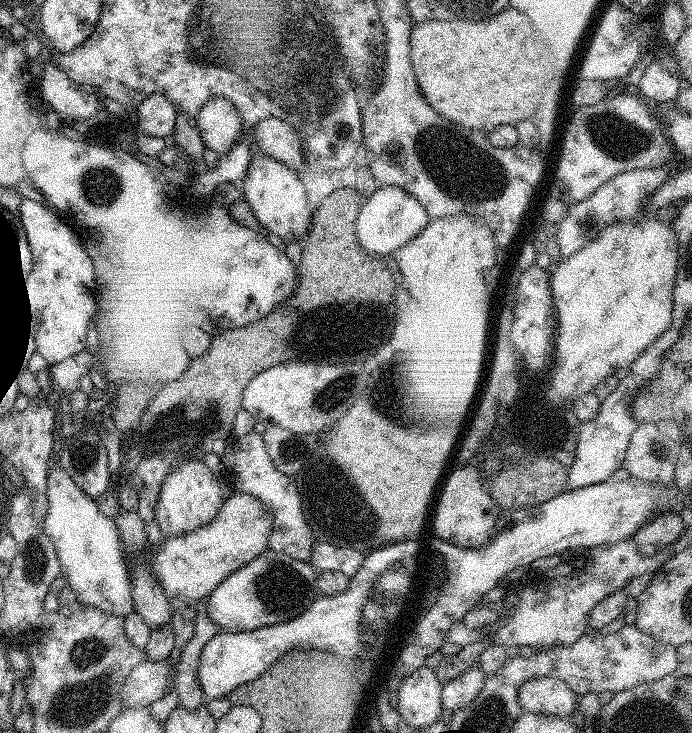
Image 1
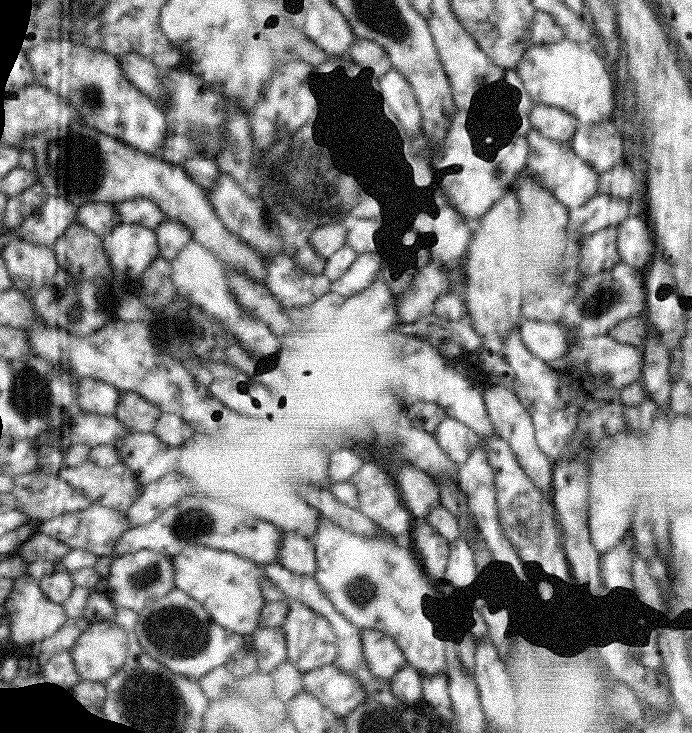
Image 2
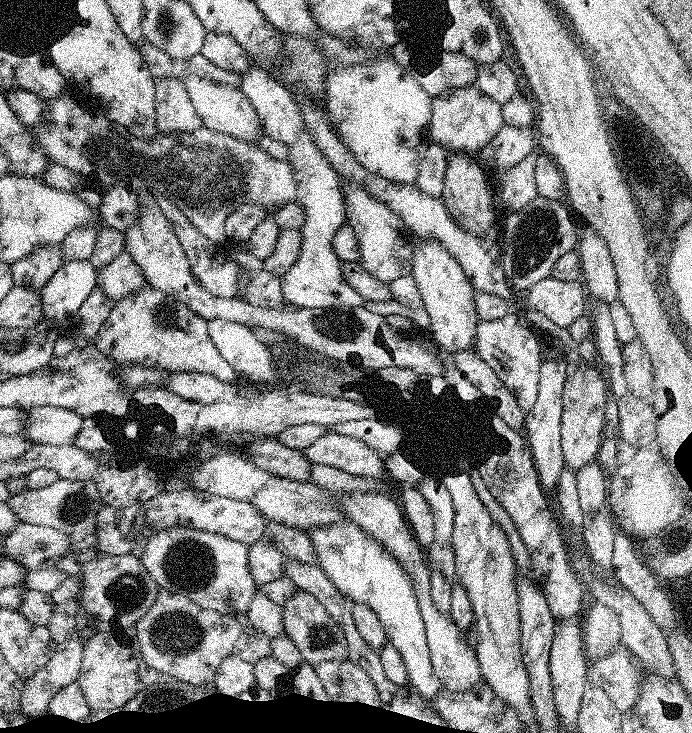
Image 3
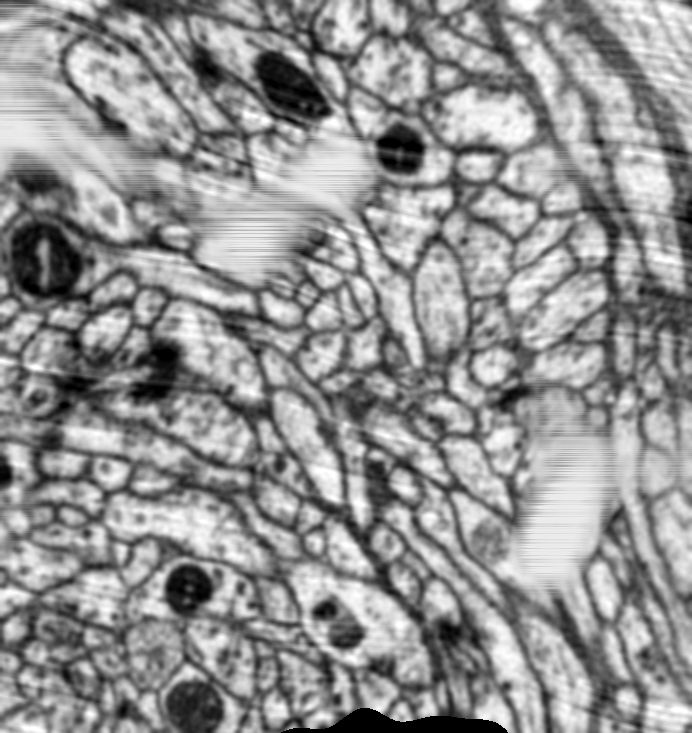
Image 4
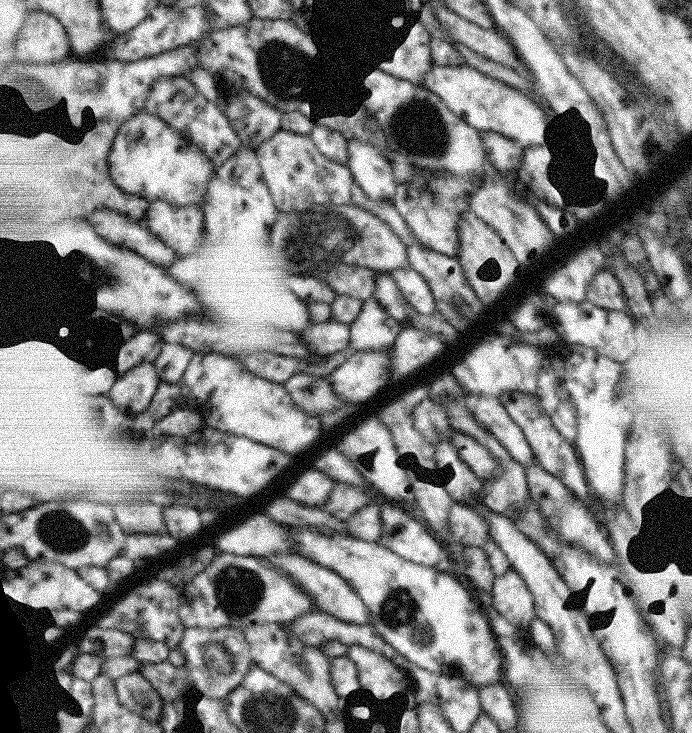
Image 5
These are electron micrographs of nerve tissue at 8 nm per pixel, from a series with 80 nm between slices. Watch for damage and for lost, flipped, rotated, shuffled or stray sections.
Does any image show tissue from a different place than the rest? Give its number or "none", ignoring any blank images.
1

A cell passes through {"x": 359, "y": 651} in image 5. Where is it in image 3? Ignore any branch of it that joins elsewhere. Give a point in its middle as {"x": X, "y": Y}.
{"x": 310, "y": 627}

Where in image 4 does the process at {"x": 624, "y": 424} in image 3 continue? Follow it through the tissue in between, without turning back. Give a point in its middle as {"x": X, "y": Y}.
{"x": 657, "y": 471}

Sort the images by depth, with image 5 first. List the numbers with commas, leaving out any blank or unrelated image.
5, 4, 2, 3

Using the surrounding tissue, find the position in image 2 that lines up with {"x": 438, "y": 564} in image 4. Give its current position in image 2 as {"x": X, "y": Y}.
{"x": 474, "y": 533}

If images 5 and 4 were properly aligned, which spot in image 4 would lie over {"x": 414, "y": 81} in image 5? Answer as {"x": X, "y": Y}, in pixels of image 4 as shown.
{"x": 408, "y": 106}

